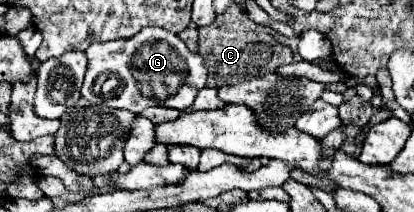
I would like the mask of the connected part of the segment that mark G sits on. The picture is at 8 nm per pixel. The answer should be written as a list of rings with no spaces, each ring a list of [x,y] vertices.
[[[145,27],[129,39],[95,43],[85,53],[89,67],[81,87],[81,97],[91,101],[91,105],[127,109],[131,113],[141,113],[155,105],[185,111],[193,105],[209,77],[205,59],[199,53],[189,51],[177,35],[161,27]]]

